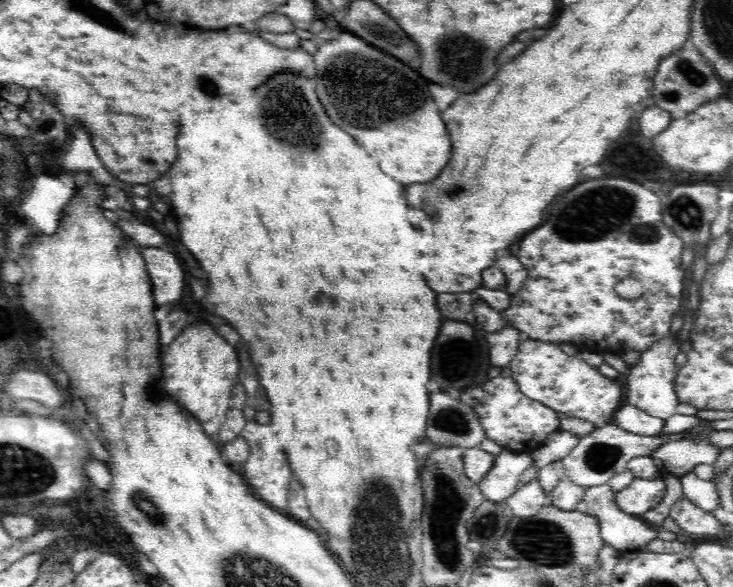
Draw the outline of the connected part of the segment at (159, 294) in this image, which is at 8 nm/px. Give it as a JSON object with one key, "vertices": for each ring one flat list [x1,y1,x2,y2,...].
{"vertices":[[146,247,142,250,141,256,144,256,146,266,148,266,156,304,162,306,172,300,178,300,184,292,184,286,186,286,184,268,178,262,178,258,170,252,160,250,160,248]]}

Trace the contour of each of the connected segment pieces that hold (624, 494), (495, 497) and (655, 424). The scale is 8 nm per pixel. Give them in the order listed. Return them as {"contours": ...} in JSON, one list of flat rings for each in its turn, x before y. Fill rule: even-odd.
{"contours":[[[658,470,655,478,635,478,625,489,616,491,616,506,622,515,638,517,656,508,666,492,665,474]],[[503,449,495,456,490,472,477,483,478,489,482,491,487,501,502,503,528,482,537,480,539,469,531,453]],[[629,403,617,408,613,416,613,423,626,432,642,436,658,436,661,434,665,420,652,416]]]}

